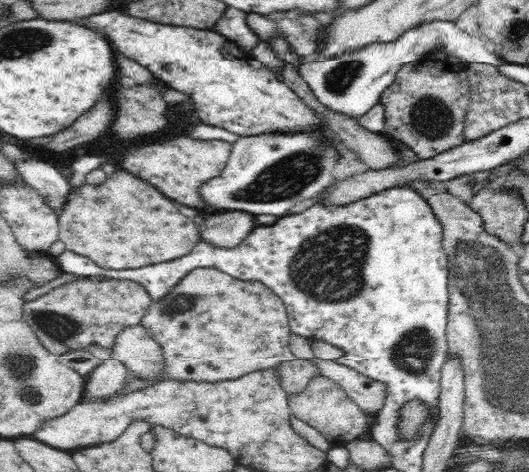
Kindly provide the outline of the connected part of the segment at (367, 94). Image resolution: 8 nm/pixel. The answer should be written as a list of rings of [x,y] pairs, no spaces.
[[[429,21],[406,30],[393,42],[369,44],[359,50],[321,61],[306,61],[298,66],[298,73],[315,93],[318,102],[335,112],[359,118],[380,102],[381,94],[393,84],[401,66],[428,56],[437,44],[440,44],[448,55],[459,58],[460,62],[493,66],[503,66],[506,63],[497,53],[499,47],[491,44],[487,38],[481,40],[477,36],[471,36],[459,29],[454,21]]]

